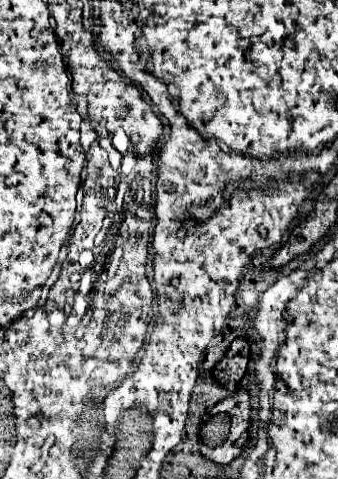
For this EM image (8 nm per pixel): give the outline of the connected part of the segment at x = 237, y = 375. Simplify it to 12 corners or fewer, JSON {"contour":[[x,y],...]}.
{"contour":[[238,337],[214,367],[214,377],[228,387],[244,377],[250,359],[248,337]]}

